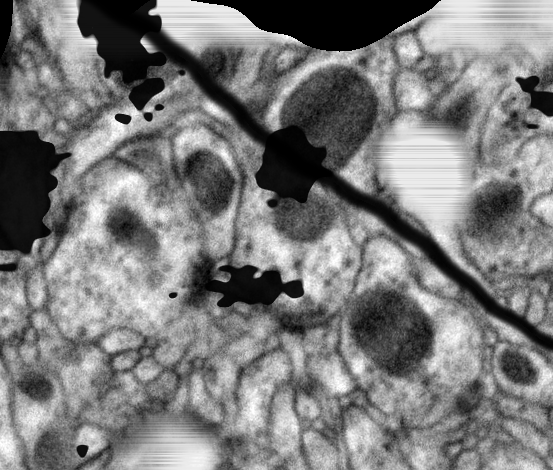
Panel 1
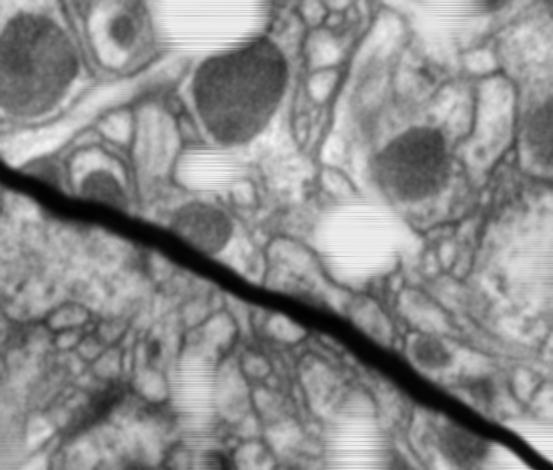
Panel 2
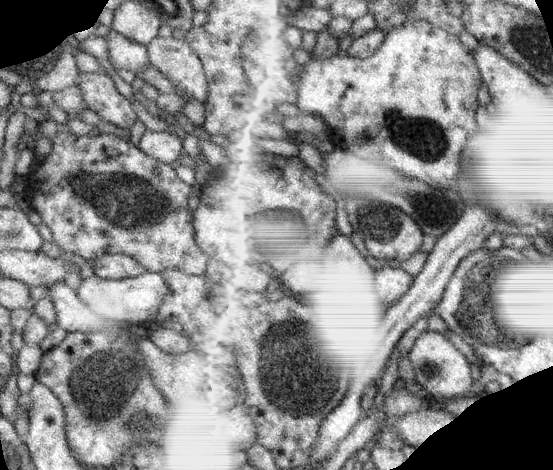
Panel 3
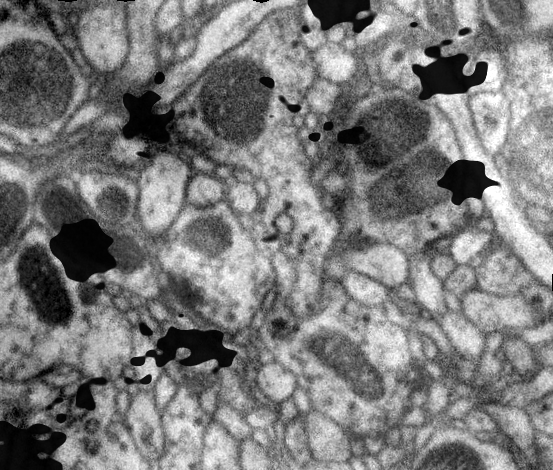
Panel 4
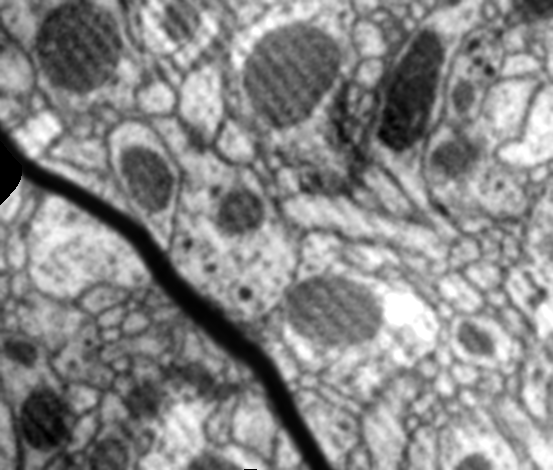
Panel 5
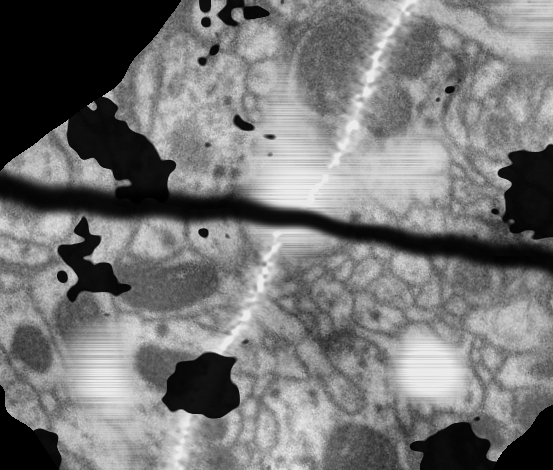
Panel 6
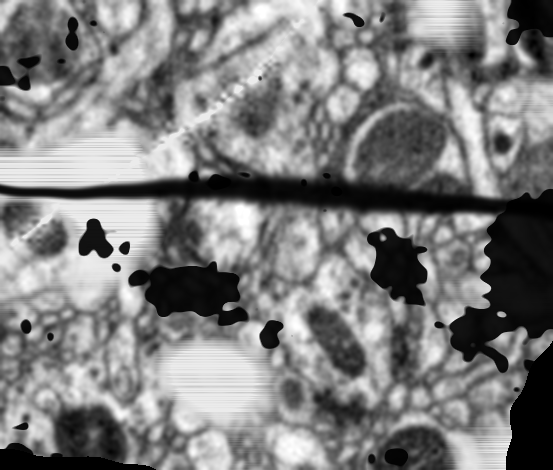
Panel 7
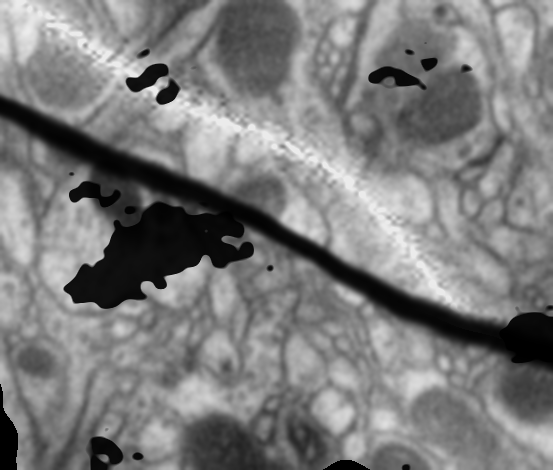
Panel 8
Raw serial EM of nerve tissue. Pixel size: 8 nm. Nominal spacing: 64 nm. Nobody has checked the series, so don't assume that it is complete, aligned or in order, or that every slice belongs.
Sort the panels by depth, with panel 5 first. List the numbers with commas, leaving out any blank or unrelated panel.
5, 1, 2, 3, 8, 4, 7, 6

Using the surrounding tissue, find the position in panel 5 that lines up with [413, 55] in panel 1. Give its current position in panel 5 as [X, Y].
[373, 6]

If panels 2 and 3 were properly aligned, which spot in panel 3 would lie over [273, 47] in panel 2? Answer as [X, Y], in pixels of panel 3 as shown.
[284, 411]

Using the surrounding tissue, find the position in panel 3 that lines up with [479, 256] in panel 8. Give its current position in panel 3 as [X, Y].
[19, 271]

